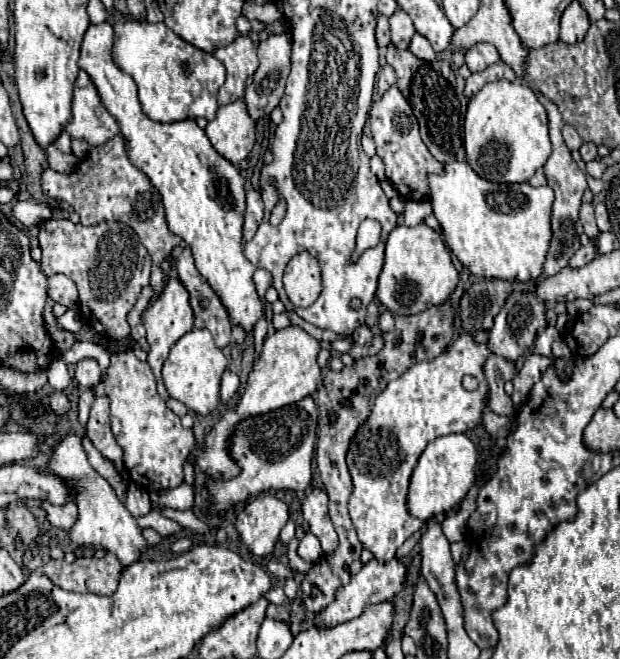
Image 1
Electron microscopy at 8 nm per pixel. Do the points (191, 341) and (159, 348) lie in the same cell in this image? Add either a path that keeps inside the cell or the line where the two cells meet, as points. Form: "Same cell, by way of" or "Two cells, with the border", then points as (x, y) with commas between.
Two cells, with the border (171, 399), (164, 384), (162, 368), (170, 353), (170, 348), (186, 332), (190, 332), (195, 327)

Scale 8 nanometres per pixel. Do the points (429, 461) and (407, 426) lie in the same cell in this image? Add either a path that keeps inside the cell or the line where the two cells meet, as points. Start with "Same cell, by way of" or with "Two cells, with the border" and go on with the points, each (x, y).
Two cells, with the border (423, 521), (412, 516), (407, 505), (412, 472), (422, 452), (430, 442), (448, 434), (467, 433)

